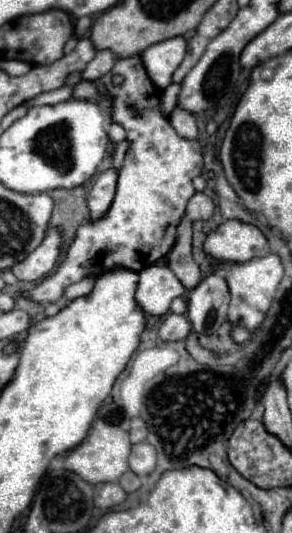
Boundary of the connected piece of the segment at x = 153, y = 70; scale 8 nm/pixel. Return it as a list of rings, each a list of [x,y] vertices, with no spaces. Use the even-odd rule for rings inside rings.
[[[177,36],[177,38],[157,42],[141,54],[143,66],[151,82],[159,90],[165,90],[171,84],[171,74],[181,64],[185,52],[187,52],[187,40],[183,36]]]

